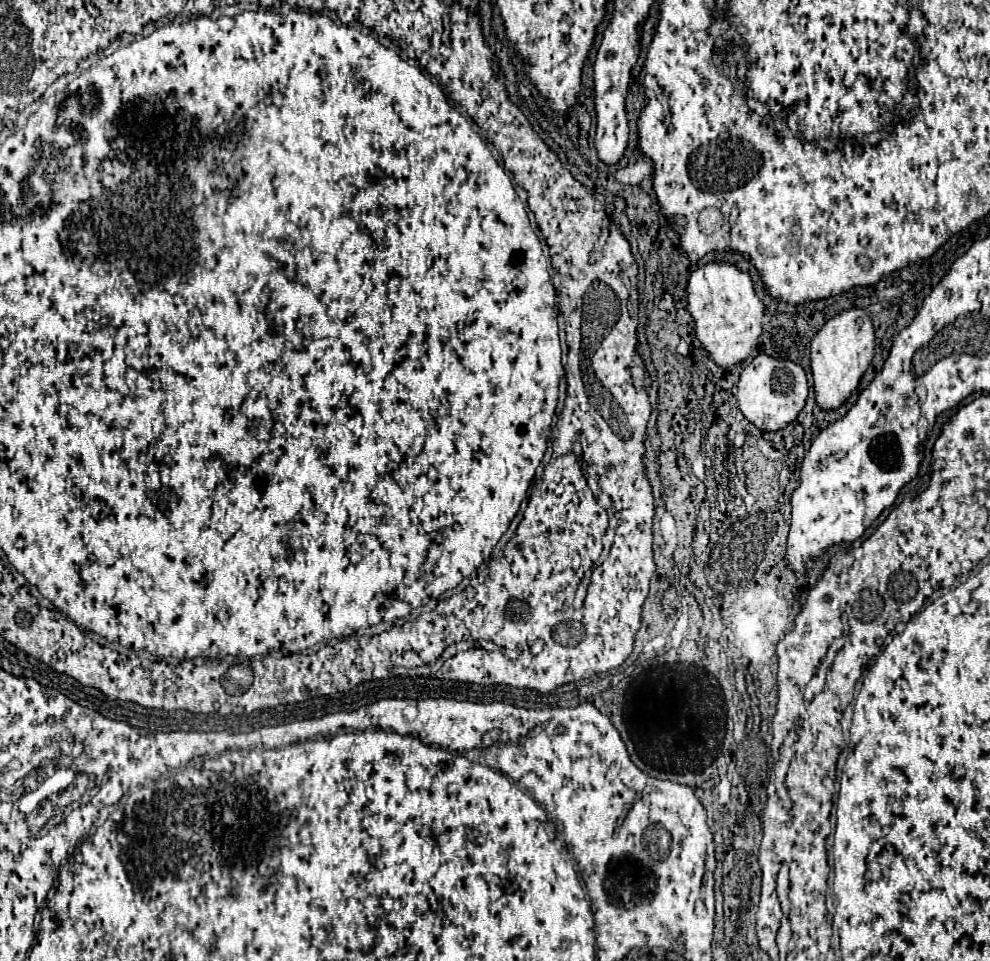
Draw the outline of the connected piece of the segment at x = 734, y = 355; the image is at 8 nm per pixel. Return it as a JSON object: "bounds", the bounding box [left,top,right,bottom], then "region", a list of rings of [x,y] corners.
{"bounds":[686,261,764,369],"region":[[[712,261],[692,271],[686,293],[686,309],[694,319],[696,339],[702,343],[708,357],[722,369],[746,361],[750,351],[758,345],[764,317],[764,303],[758,299],[750,275],[736,265]]]}

